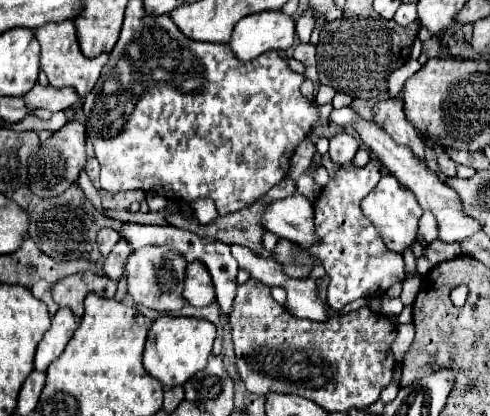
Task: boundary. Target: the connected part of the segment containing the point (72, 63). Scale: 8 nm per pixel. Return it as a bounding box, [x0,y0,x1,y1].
[34,20,108,98]

